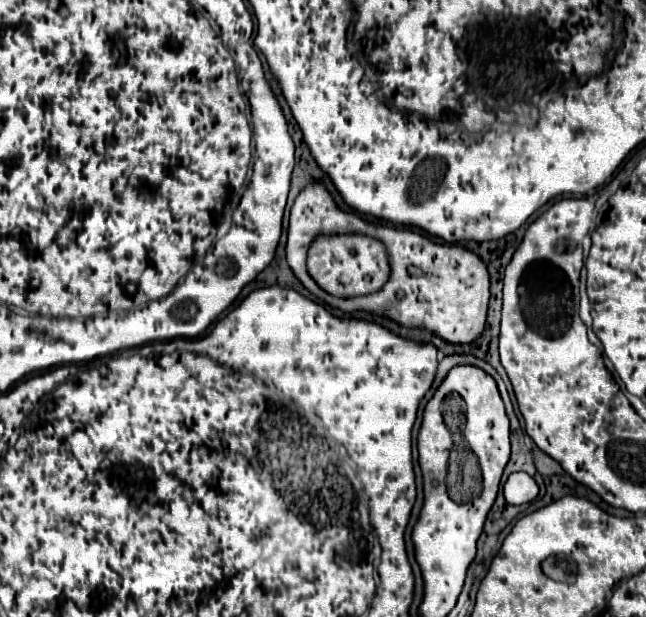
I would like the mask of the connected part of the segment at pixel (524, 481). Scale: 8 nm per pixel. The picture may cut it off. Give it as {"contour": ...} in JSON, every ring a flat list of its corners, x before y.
{"contour":[[514,472,504,484,504,498,508,504,528,504,538,496,538,484,526,472]]}

